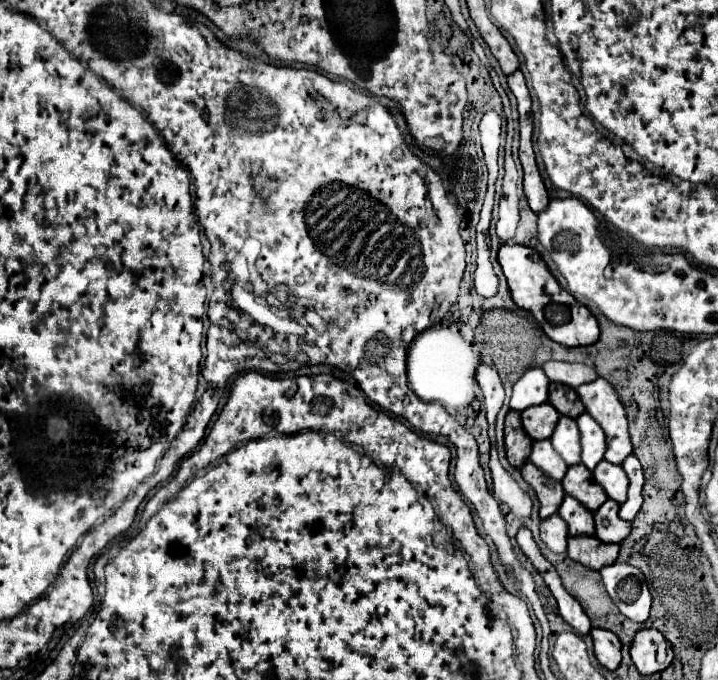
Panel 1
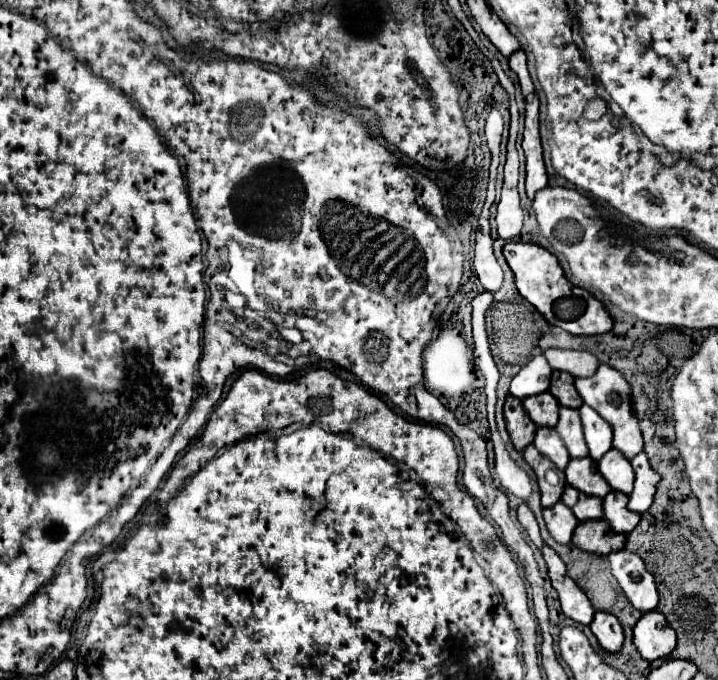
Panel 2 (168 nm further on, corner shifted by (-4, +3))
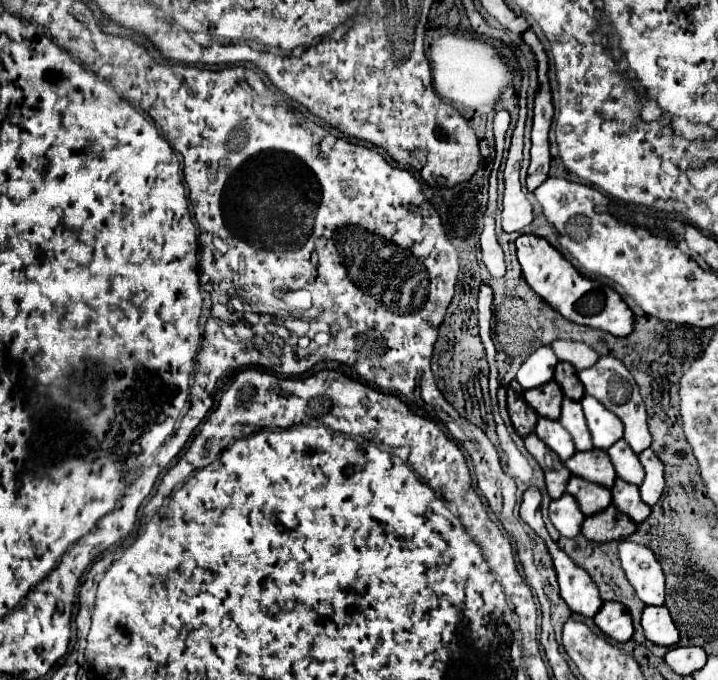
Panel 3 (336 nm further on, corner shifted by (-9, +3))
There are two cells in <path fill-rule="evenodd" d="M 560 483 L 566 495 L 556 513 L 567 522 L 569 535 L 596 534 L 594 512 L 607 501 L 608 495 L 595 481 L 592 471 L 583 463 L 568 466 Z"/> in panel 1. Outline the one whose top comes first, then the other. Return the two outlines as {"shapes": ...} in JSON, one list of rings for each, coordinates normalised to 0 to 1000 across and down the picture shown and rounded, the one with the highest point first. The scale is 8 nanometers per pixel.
{"shapes":[[[[812,681],[791,685],[780,710],[787,726],[804,734],[825,753],[831,751],[847,734],[840,716],[826,703],[825,693]]],[[[787,728],[774,754],[779,754],[779,759],[790,768],[794,788],[830,785],[827,753],[818,749],[795,728]]]]}

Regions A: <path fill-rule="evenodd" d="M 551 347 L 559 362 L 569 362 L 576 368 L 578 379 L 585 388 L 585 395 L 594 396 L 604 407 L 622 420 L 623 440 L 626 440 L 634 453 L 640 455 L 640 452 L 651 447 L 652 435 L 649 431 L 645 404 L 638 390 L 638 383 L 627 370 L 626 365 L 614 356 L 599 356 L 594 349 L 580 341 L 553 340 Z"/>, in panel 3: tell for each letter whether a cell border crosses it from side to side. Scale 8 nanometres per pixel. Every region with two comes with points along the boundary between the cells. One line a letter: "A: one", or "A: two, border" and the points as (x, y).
A: two, border (599, 356), (593, 364), (577, 371)

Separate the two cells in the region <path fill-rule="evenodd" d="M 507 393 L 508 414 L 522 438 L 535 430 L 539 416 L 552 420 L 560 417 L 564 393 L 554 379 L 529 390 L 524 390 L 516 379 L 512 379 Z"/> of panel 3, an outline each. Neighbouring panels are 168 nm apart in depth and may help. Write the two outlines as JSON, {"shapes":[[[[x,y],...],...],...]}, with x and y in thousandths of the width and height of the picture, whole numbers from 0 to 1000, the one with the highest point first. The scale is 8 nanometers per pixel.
{"shapes":[[[[719,557],[712,559],[706,578],[706,604],[710,609],[710,618],[721,640],[730,644],[745,632],[751,610],[730,588],[730,571]]],[[[769,557],[755,568],[730,574],[730,588],[745,606],[755,613],[777,618],[781,606],[786,578],[780,566]]]]}

